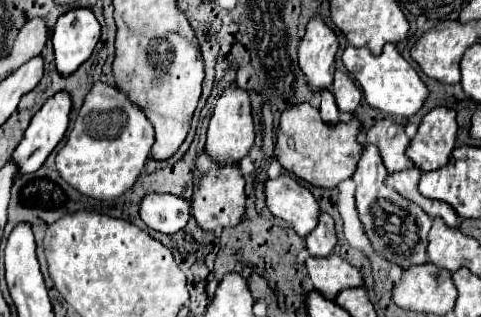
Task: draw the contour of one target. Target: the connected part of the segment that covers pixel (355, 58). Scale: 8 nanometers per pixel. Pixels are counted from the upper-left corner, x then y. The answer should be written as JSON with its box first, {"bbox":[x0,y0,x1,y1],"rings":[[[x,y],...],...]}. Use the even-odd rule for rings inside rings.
{"bbox":[343,44,429,118],"rings":[[[385,44],[381,56],[373,56],[367,48],[351,48],[349,46],[343,52],[343,64],[353,74],[353,78],[359,82],[369,106],[381,110],[383,114],[409,118],[423,108],[423,104],[429,96],[429,88],[423,84],[417,70],[395,48],[395,44]]]}

